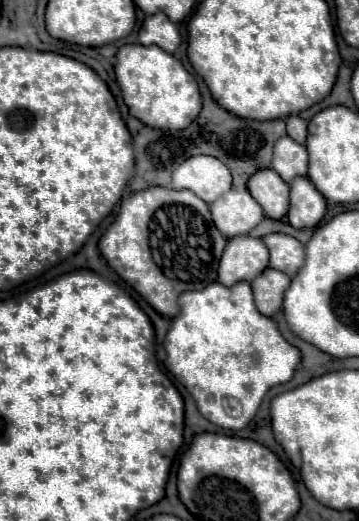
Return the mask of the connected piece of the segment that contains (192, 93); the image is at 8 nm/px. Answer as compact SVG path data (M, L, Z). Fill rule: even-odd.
M123 45L117 51L115 75L131 115L149 127L179 131L189 127L201 111L201 93L195 77L181 65L179 59L175 59L171 53L165 53L157 45Z

